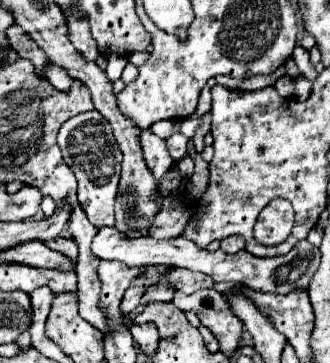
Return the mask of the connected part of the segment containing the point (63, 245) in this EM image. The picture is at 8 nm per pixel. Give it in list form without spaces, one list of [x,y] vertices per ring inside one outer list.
[[[54,238],[54,240],[46,242],[46,244],[48,244],[50,250],[60,252],[60,254],[64,254],[66,258],[70,258],[72,262],[76,262],[76,258],[78,258],[78,248],[76,248],[76,242],[72,242],[72,238]]]

